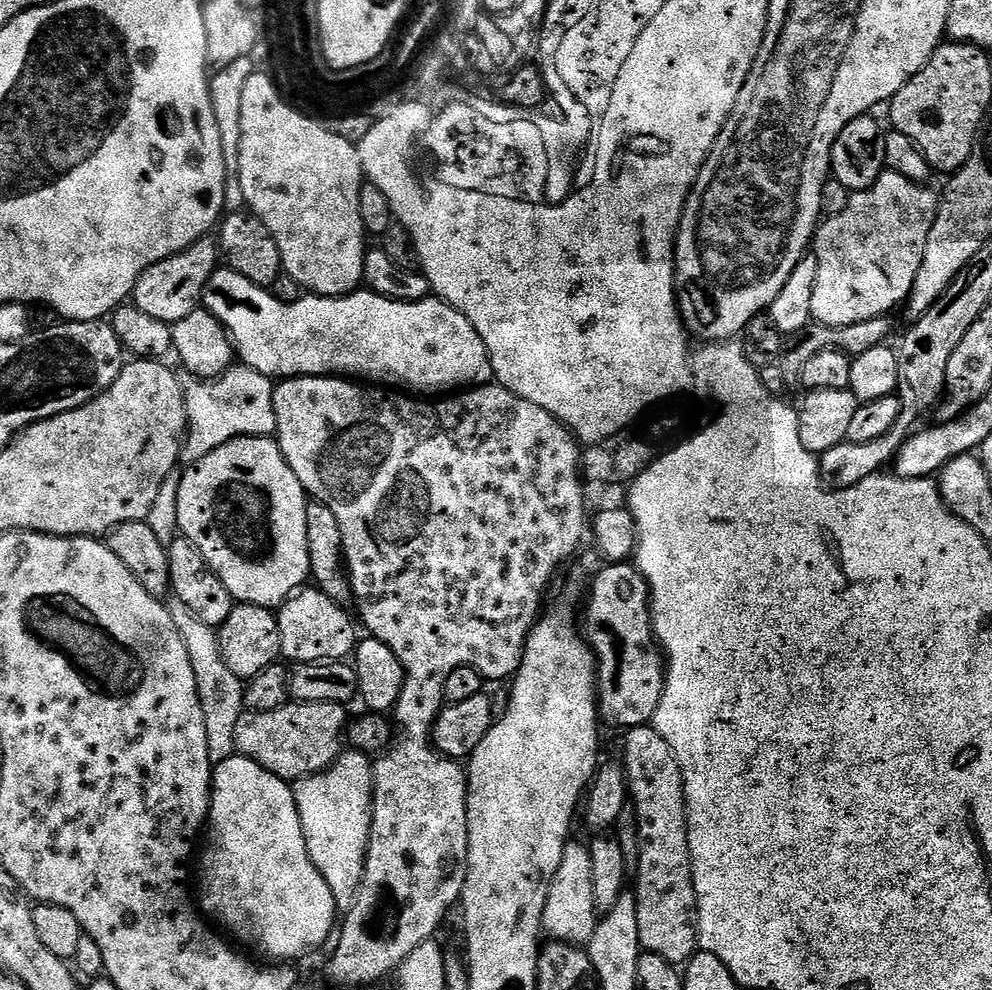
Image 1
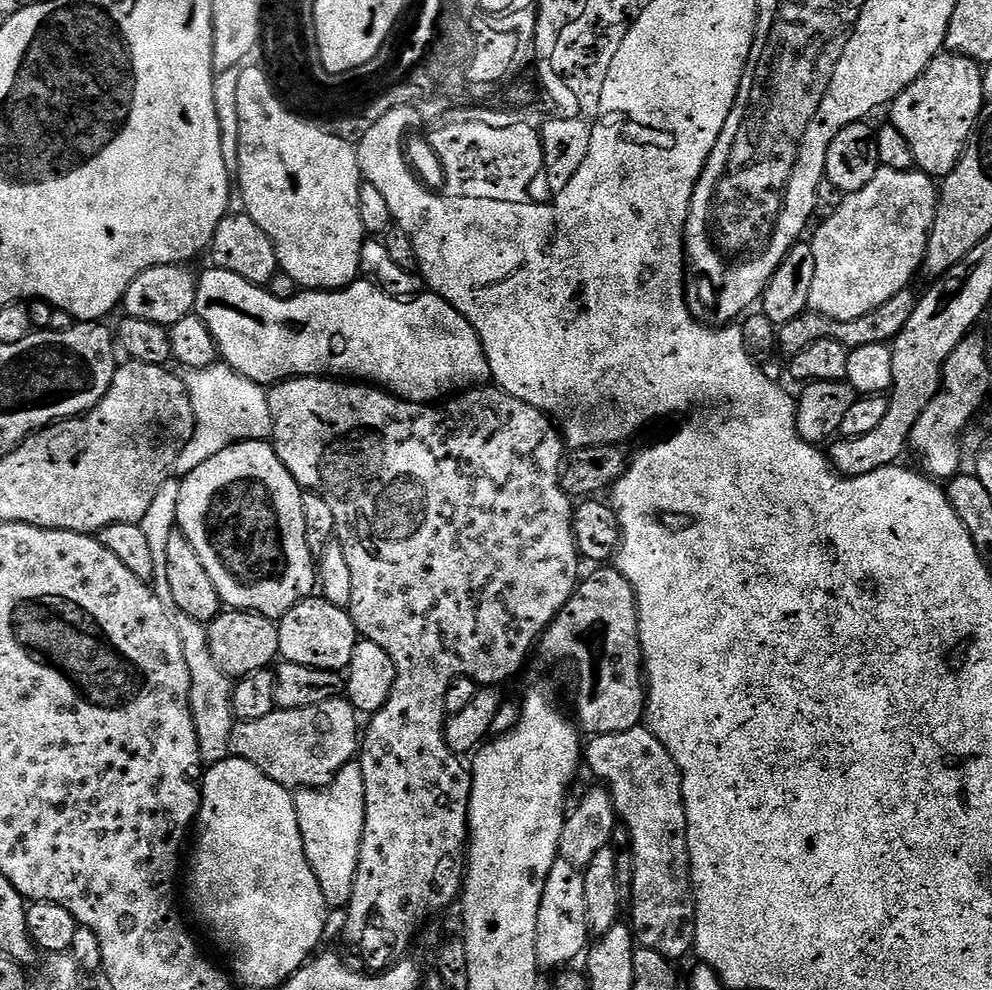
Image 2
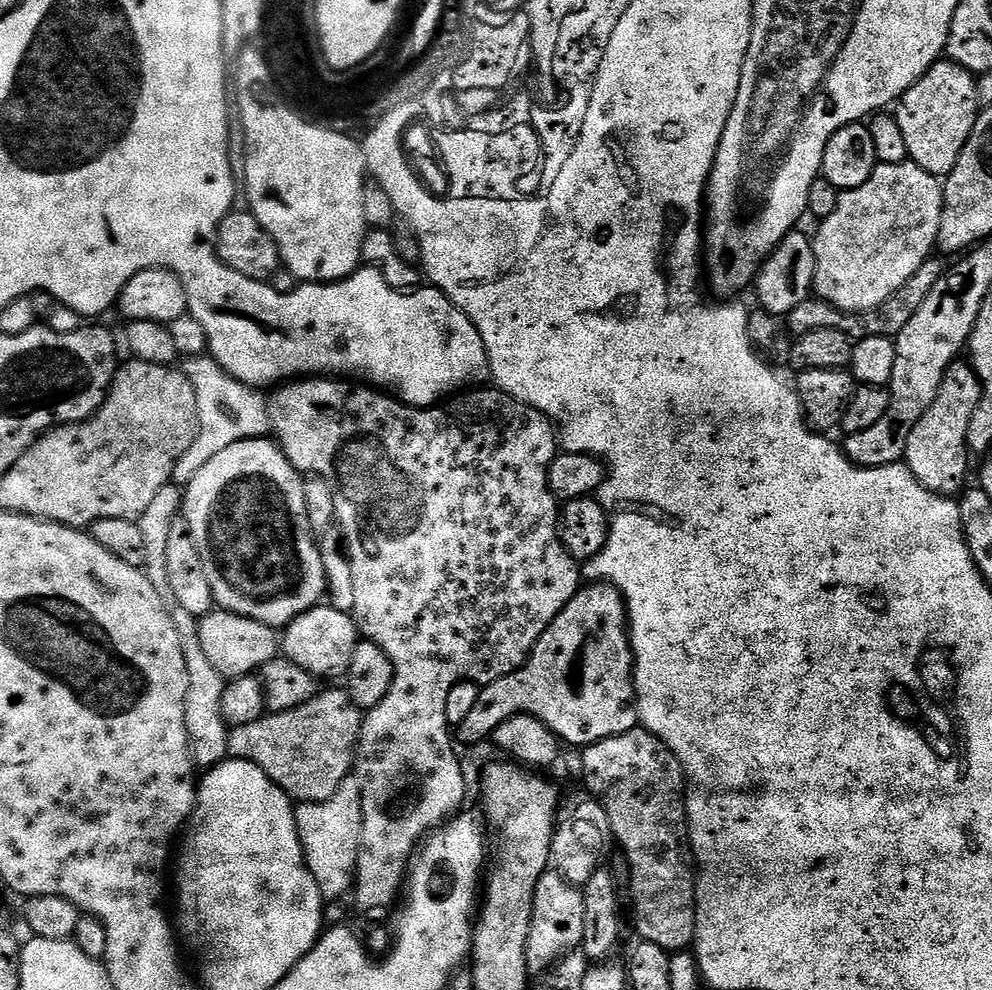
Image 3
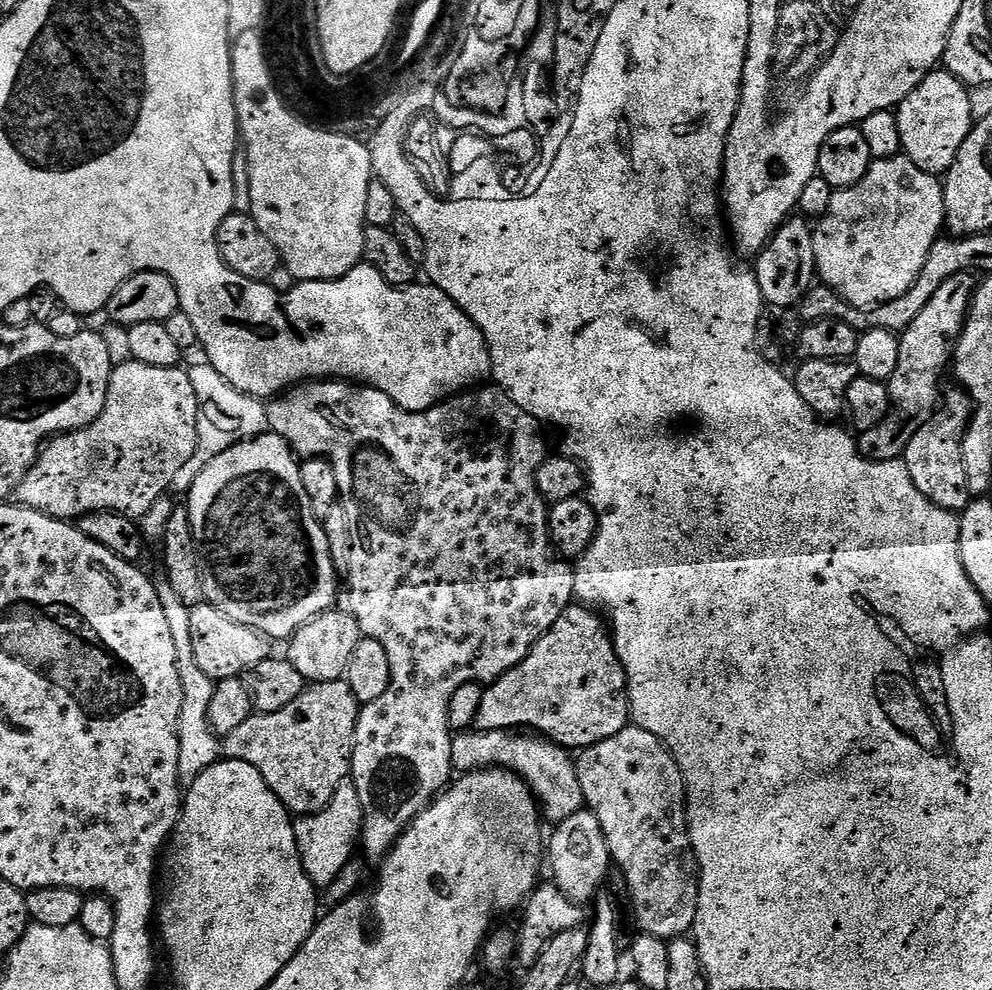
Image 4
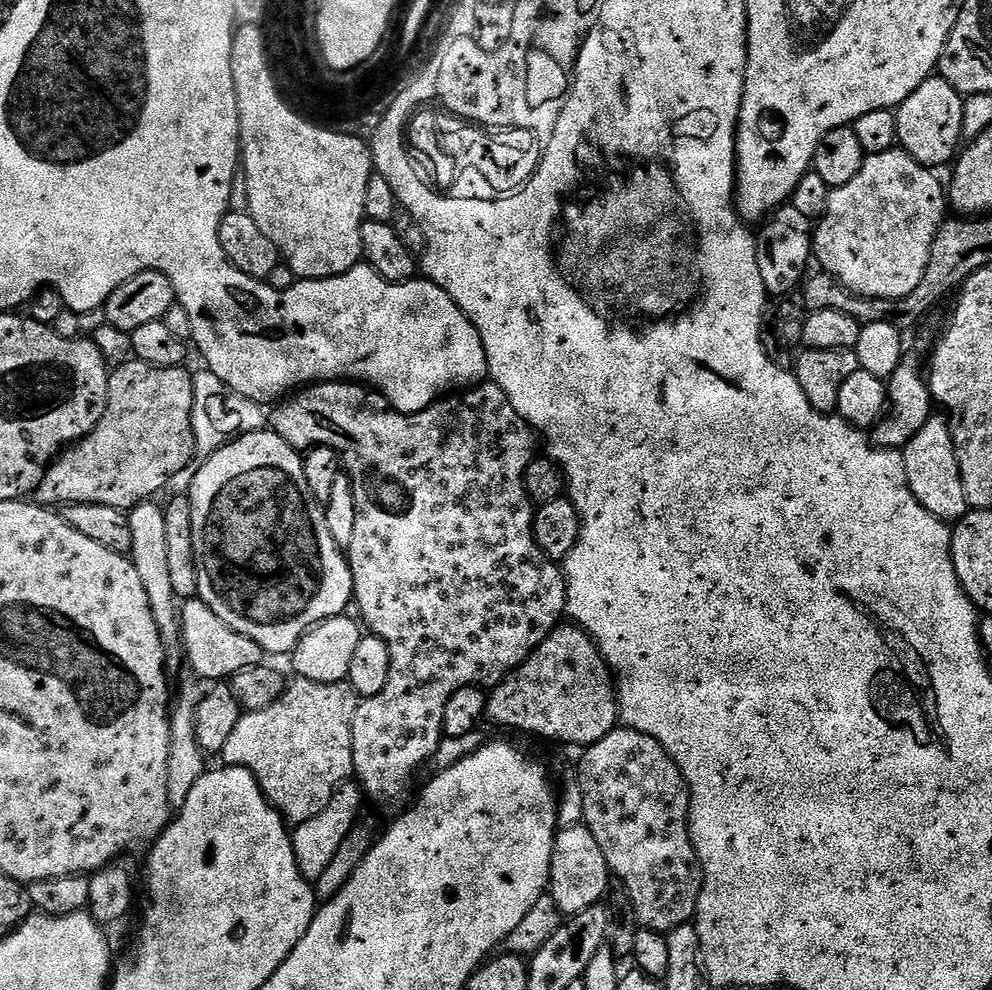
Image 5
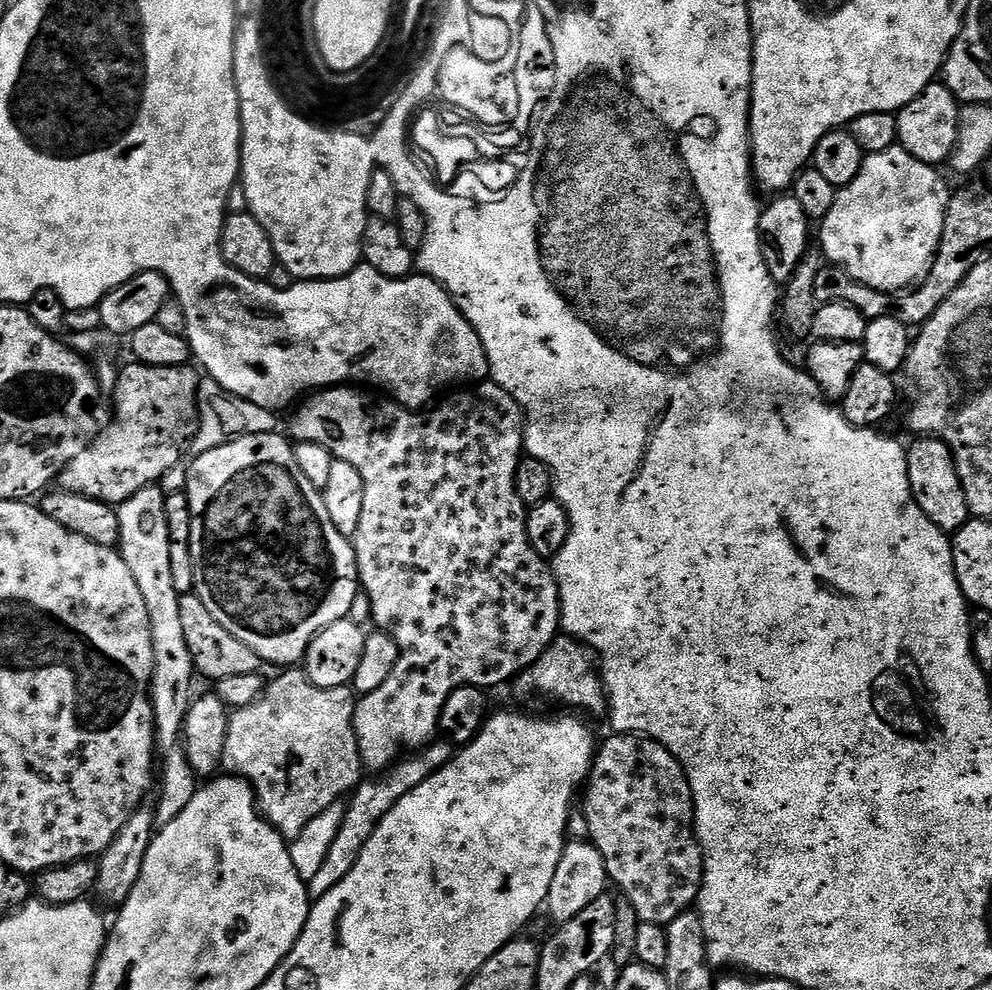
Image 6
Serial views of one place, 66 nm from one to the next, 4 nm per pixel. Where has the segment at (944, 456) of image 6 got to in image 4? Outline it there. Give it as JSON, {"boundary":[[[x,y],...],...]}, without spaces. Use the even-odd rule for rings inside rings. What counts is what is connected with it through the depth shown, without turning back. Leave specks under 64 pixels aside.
{"boundary":[[[953,386],[949,392],[947,389],[941,395],[926,426],[922,426],[922,430],[910,438],[910,446],[906,446],[902,457],[906,470],[910,470],[910,478],[920,493],[934,506],[957,514],[963,512],[974,499],[966,482],[966,462],[962,458],[962,442],[968,433],[968,425],[972,422],[973,411],[972,397],[963,388]]]}

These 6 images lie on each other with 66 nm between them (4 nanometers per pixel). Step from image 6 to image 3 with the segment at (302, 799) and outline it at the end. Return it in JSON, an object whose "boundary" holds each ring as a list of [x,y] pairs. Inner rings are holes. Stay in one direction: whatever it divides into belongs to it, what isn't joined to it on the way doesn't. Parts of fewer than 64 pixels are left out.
{"boundary":[[[343,687],[321,690],[316,697],[294,710],[266,714],[260,720],[246,726],[232,728],[228,733],[228,755],[233,760],[254,762],[267,774],[273,784],[288,793],[293,801],[313,804],[328,800],[342,786],[342,782],[354,768],[356,743],[360,737],[362,710],[350,698]]]}

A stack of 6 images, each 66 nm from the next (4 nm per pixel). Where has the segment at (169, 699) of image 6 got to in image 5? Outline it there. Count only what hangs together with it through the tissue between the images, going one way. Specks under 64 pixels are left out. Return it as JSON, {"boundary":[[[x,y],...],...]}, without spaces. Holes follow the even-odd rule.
{"boundary":[[[145,502],[127,513],[130,529],[133,530],[134,546],[130,553],[132,565],[138,570],[138,578],[142,578],[142,586],[150,598],[150,608],[154,610],[155,621],[158,622],[160,637],[166,652],[166,664],[175,670],[182,660],[182,629],[180,627],[180,609],[174,585],[170,583],[168,552],[166,551],[166,518],[164,509],[156,502]]]}

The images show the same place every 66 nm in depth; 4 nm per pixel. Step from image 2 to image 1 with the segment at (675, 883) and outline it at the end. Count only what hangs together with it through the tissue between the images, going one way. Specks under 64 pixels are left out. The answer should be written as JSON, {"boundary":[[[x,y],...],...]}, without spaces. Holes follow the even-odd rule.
{"boundary":[[[651,726],[630,728],[623,733],[623,736],[622,767],[624,779],[628,782],[630,802],[637,812],[638,838],[640,839],[640,857],[634,875],[640,947],[644,952],[658,954],[658,958],[666,958],[666,962],[670,965],[684,966],[698,951],[698,933],[696,930],[696,891],[688,845],[688,815],[684,809],[682,774],[674,758],[674,750],[670,750],[666,738],[662,738],[659,730]]]}

